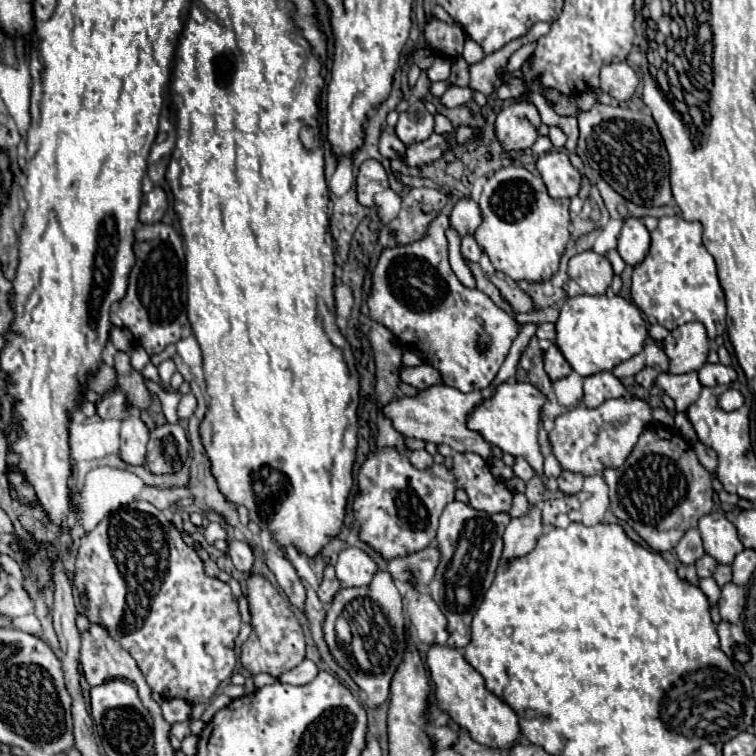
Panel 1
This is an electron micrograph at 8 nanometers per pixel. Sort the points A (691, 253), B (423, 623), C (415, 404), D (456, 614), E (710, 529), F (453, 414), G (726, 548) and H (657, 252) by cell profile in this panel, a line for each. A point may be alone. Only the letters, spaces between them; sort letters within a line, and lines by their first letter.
A H
B
C F
D
E G

